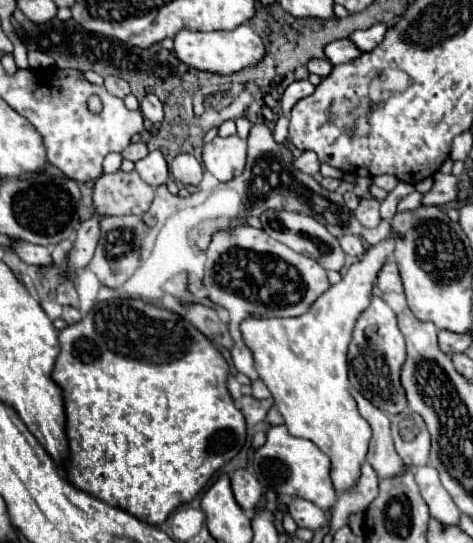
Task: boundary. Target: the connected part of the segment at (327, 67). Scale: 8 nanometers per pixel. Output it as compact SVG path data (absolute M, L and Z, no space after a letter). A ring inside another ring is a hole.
M310 60L308 62L308 70L312 74L318 74L318 76L326 78L332 72L332 64L328 64L328 60Z

